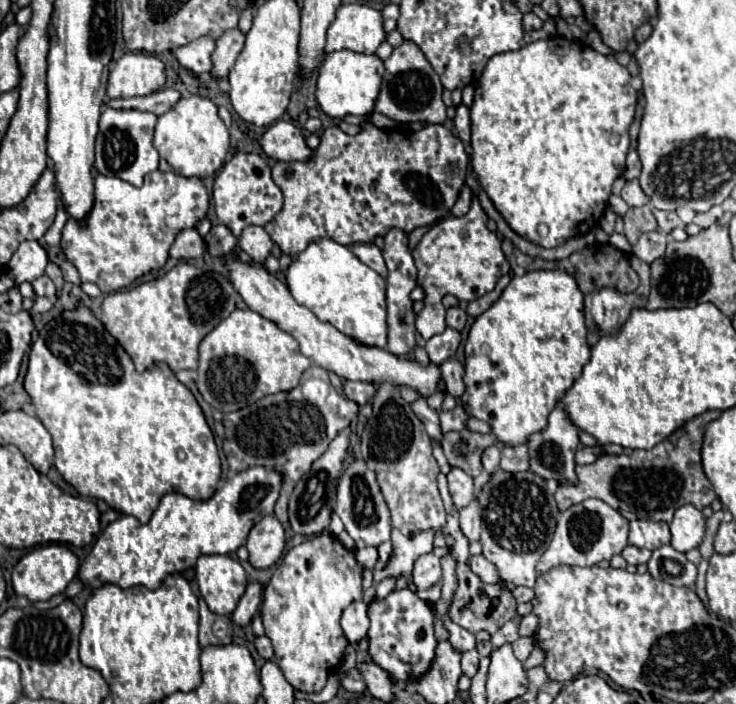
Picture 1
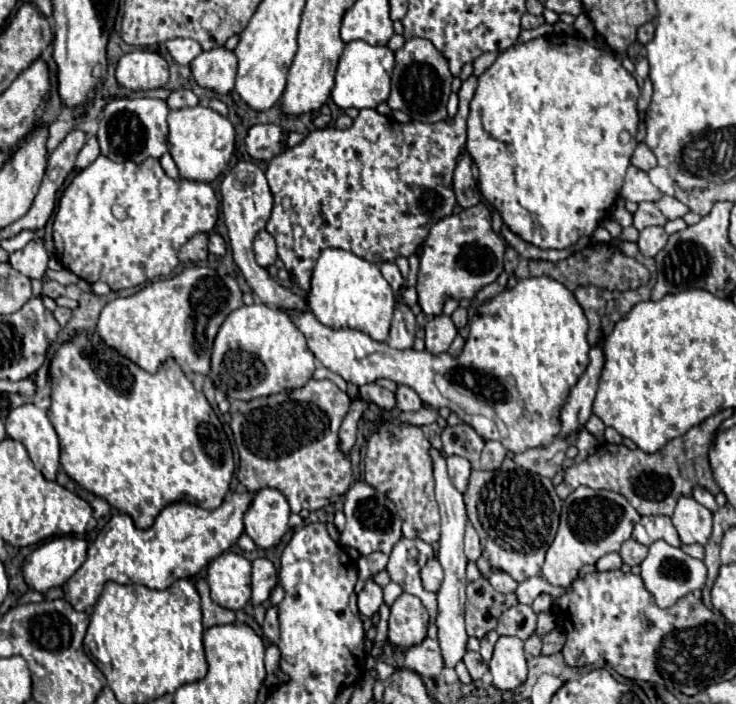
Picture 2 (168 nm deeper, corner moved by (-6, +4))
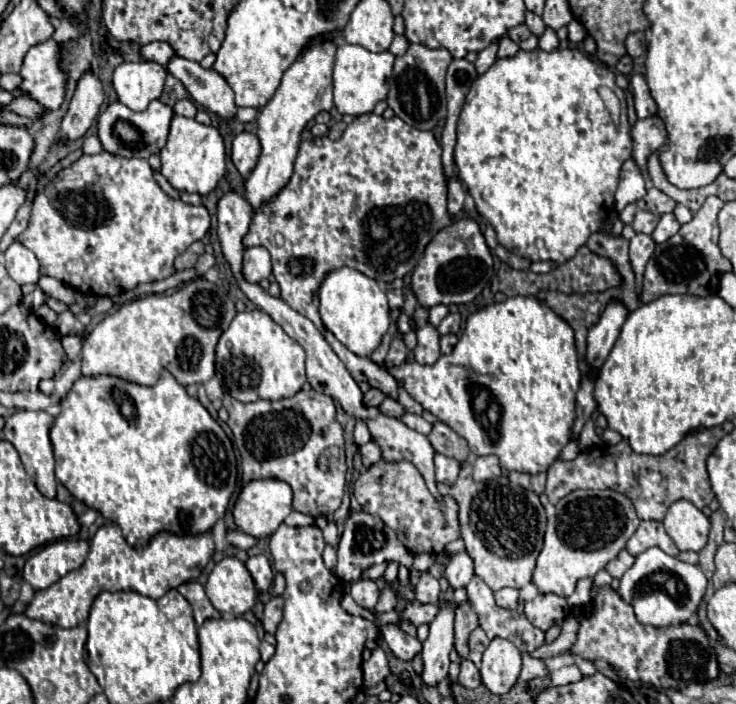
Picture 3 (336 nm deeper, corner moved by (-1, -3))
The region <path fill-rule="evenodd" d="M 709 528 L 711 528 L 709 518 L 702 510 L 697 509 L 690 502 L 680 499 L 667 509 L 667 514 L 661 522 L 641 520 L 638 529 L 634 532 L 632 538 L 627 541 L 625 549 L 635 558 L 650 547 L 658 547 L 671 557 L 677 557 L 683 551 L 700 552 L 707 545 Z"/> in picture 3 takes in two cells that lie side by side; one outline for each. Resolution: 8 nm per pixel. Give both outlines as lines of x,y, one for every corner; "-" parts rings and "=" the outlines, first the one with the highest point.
680,499
667,509
661,521
670,539
681,552
700,552
707,545
709,537
709,518
692,503
=
641,520
632,538
627,541
625,549
636,558
650,547
658,547
671,557
677,557
681,553
661,522

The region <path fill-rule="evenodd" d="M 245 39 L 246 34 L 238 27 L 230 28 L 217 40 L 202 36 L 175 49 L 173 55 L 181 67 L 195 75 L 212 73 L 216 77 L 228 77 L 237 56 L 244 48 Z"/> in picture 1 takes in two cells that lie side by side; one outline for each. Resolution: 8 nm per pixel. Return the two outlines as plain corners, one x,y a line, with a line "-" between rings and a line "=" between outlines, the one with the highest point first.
236,28
225,31
221,38
216,40
215,52
212,54
212,75
216,77
228,77
237,56
242,52
245,44
246,34
=
202,36
190,44
173,51
181,67
194,74
212,73
214,66
212,54
215,52
216,40
210,36

